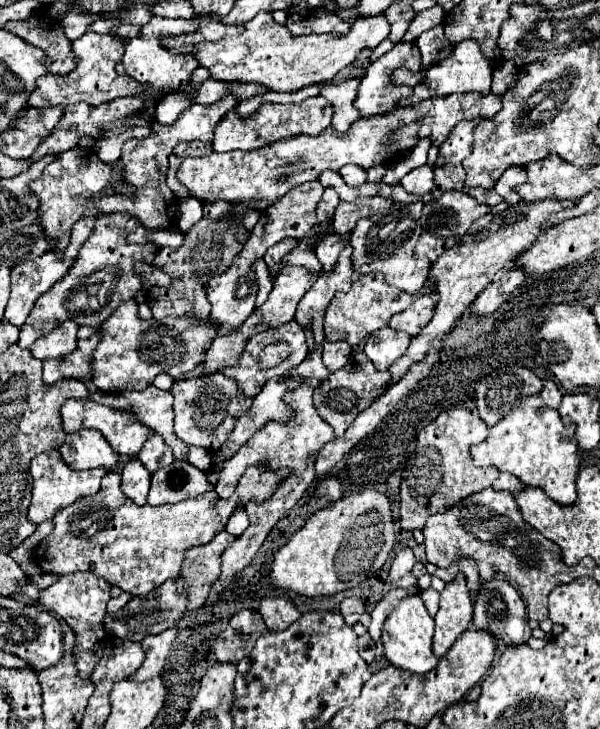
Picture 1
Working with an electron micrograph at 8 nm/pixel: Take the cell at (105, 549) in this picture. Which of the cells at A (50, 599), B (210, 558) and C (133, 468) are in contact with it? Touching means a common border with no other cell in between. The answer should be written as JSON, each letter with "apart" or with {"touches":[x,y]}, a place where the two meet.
{"A":{"touches":[89,572]},"B":{"touches":[193,547]},"C":{"touches":[126,495]}}

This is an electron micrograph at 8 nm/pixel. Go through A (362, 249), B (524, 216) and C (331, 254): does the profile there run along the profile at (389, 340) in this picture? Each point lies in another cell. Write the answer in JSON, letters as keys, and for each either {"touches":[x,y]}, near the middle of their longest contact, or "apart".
{"A":"apart","B":{"touches":[401,355]},"C":"apart"}

